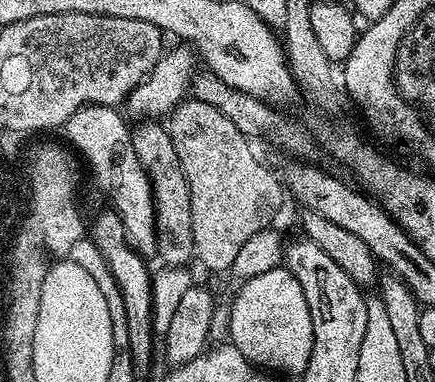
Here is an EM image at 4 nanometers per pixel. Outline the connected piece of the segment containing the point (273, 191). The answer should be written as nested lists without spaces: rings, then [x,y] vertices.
[[[186,98],[167,117],[166,127],[170,138],[174,138],[174,151],[182,162],[186,186],[190,186],[190,222],[194,222],[195,259],[206,266],[209,273],[227,273],[244,243],[258,234],[258,230],[269,227],[272,219],[279,214],[280,207],[286,201],[285,185],[281,181],[279,184],[275,174],[266,165],[260,164],[252,149],[253,141],[240,133],[234,122],[214,106]]]

